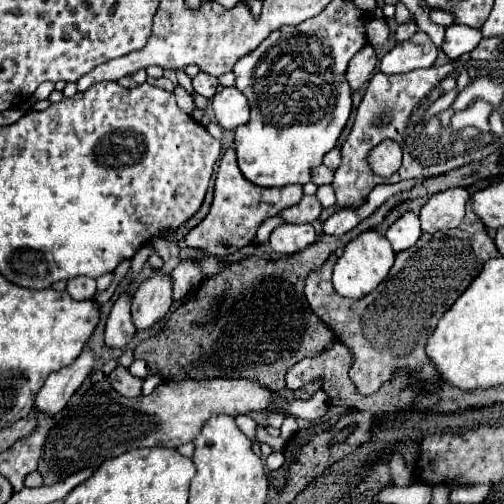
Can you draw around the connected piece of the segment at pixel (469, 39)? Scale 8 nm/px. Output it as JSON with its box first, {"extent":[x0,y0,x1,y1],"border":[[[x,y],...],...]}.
{"extent":[441,25,483,59],"border":[[[449,25],[445,29],[445,41],[441,45],[441,49],[445,51],[445,55],[449,59],[457,59],[463,53],[471,53],[479,41],[483,39],[479,29],[473,27],[465,27],[465,25]]]}

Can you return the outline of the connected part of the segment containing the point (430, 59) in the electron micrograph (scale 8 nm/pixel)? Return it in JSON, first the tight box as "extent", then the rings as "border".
{"extent":[379,31,437,75],"border":[[[417,31],[411,39],[397,43],[379,63],[379,71],[385,75],[407,73],[417,67],[431,67],[437,57],[437,47],[427,33]]]}

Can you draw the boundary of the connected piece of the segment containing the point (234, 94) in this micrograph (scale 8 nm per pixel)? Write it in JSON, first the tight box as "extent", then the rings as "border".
{"extent":[213,87,249,131],"border":[[[223,87],[213,97],[213,111],[219,125],[227,131],[235,131],[249,121],[247,97],[237,87]]]}

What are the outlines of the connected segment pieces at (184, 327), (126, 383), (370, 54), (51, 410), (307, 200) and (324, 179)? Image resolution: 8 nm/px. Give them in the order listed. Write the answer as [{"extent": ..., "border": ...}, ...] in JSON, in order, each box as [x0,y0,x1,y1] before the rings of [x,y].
[{"extent":[133,157,489,403],"border":[[[489,157],[459,167],[457,171],[427,179],[409,191],[393,195],[371,217],[361,221],[353,231],[345,233],[343,237],[321,235],[317,243],[313,243],[313,247],[305,247],[303,251],[281,257],[277,261],[249,257],[229,263],[219,275],[205,279],[193,299],[185,301],[175,313],[171,313],[165,329],[159,335],[149,337],[141,345],[137,345],[133,351],[133,359],[147,361],[149,375],[151,367],[159,369],[153,375],[159,375],[163,381],[249,377],[261,379],[261,383],[267,383],[273,393],[289,403],[295,399],[311,399],[313,395],[309,395],[309,389],[285,389],[285,373],[301,359],[321,355],[335,337],[307,305],[307,299],[303,295],[305,277],[311,271],[319,269],[335,249],[345,247],[357,235],[383,223],[387,213],[399,203],[409,199],[421,199],[429,193],[433,195],[451,187],[469,187],[479,181],[479,173],[483,179],[489,177]]]},{"extent":[109,367,143,397],"border":[[[115,367],[115,369],[109,373],[109,383],[111,383],[111,387],[113,387],[119,395],[139,397],[139,395],[141,395],[143,379],[133,377],[125,367]]]},{"extent":[347,43,377,91],"border":[[[367,43],[363,49],[357,51],[357,55],[353,55],[353,59],[349,61],[349,67],[347,67],[347,83],[353,91],[361,89],[369,79],[371,79],[371,73],[377,65],[377,55],[375,55],[375,49]]]},{"extent":[33,349,93,415],"border":[[[85,349],[71,365],[67,365],[65,369],[59,369],[55,373],[51,373],[45,381],[45,385],[41,387],[41,391],[35,397],[35,405],[33,409],[45,415],[57,415],[67,401],[71,399],[71,395],[79,389],[79,385],[87,379],[87,375],[91,373],[93,367],[93,355],[89,349]]]},{"extent":[281,197,323,223],"border":[[[303,197],[301,203],[289,207],[285,213],[281,213],[281,217],[287,221],[287,223],[313,223],[319,219],[323,207],[321,203],[317,201],[317,197]]]},{"extent":[311,165,333,185],"border":[[[319,165],[313,169],[313,175],[311,175],[311,181],[315,185],[325,185],[325,183],[331,183],[333,181],[333,169],[325,167],[325,165]]]}]

